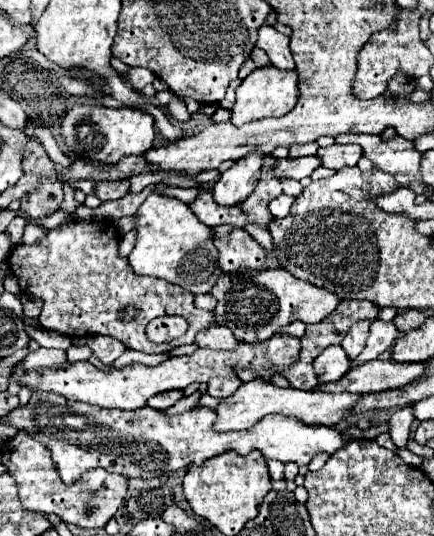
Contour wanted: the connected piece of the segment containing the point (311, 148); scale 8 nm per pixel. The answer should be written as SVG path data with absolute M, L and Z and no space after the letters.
M316 142L294 144L294 146L290 146L290 156L292 158L298 158L298 156L306 156L306 154L316 154L316 150L318 150L318 144Z

